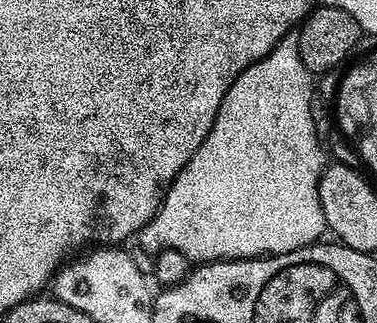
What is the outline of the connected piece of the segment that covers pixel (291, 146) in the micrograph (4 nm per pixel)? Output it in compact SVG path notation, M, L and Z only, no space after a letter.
M287 35L279 45L272 47L272 51L264 59L252 63L252 67L245 69L234 80L232 87L224 95L224 103L216 111L216 119L212 123L212 131L208 131L208 139L196 147L196 155L184 163L184 167L176 175L176 179L166 190L166 198L158 209L158 214L145 225L142 232L137 234L136 241L142 244L142 249L149 255L157 255L164 249L175 249L185 255L191 263L205 263L208 261L239 261L245 257L269 257L275 253L287 253L302 249L305 245L315 244L321 233L327 232L324 211L318 194L318 184L322 178L324 160L322 161L322 145L318 142L318 129L314 126L314 85L310 70L304 67L300 59L297 40Z

